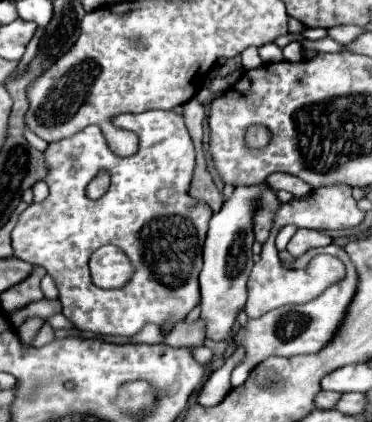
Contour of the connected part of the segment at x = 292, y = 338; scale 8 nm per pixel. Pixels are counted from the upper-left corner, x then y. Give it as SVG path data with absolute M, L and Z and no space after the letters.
M328 245L328 247L316 247L316 249L310 249L302 256L296 258L292 264L285 264L281 261L283 267L287 269L303 269L308 265L310 260L321 253L328 253L338 257L344 267L346 267L346 277L338 283L334 283L332 287L328 287L326 291L322 291L316 299L304 303L304 305L286 305L286 307L280 307L280 309L272 309L268 311L266 315L262 315L260 319L252 319L248 321L248 325L244 325L236 335L234 335L234 341L236 341L236 347L244 347L244 357L242 361L234 367L232 371L232 387L238 387L242 385L250 371L262 363L264 359L268 359L270 355L282 355L282 357L292 357L292 355L300 355L300 353L316 353L320 351L334 335L336 327L340 325L350 301L352 301L352 295L356 291L356 271L354 271L354 265L350 261L350 257L346 255L346 251L338 245Z

